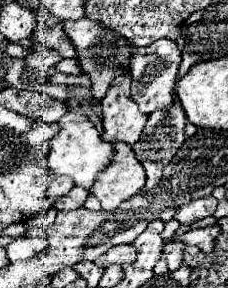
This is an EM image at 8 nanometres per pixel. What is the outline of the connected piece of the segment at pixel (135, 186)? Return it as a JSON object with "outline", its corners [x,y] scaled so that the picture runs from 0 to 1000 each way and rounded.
{"outline":[[[496,497],[496,524],[504,538],[487,580],[461,587],[399,649],[399,670],[443,698],[443,719],[469,733],[504,726],[531,698],[610,670],[636,642],[627,573],[610,573],[575,503]]]}

